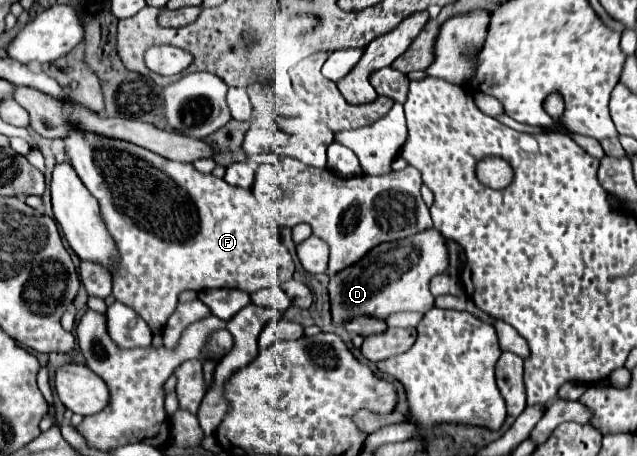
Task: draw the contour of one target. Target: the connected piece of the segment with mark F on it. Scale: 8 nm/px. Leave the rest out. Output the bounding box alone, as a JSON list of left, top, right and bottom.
[64,125,294,335]

